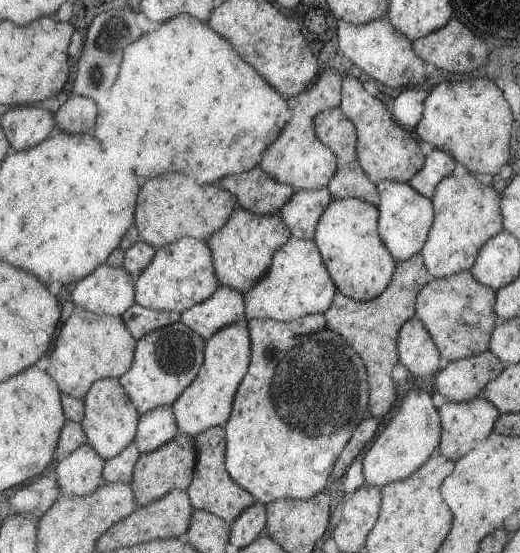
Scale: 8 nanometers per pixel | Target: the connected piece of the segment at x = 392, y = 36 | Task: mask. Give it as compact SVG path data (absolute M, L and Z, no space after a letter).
M384 17L366 24L355 25L345 20L336 21L337 52L353 66L364 70L372 79L386 86L416 86L422 84L428 74L424 72L425 62L414 54L411 41L398 32Z

